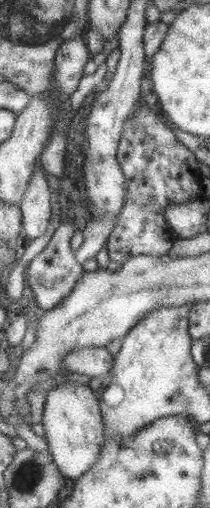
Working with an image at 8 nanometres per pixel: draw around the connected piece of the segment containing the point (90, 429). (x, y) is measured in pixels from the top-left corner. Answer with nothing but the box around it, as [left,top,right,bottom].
[41,381,105,480]

